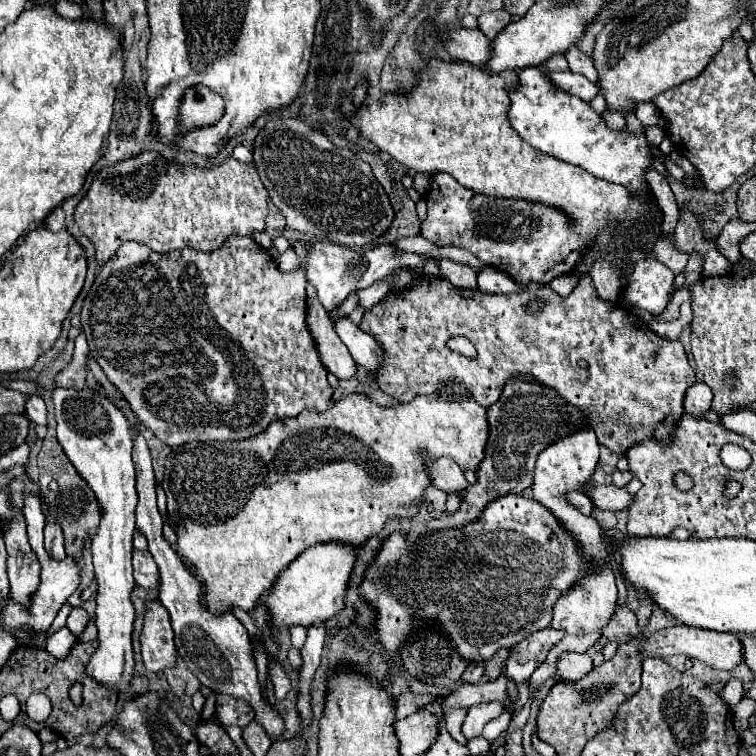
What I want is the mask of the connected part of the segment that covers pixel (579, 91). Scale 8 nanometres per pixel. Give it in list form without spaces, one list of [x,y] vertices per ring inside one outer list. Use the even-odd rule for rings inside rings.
[[[572,70],[552,72],[552,74],[548,74],[548,76],[550,76],[550,80],[552,80],[558,88],[562,88],[562,90],[566,90],[566,92],[582,98],[582,100],[588,100],[588,102],[600,92],[598,84],[590,82],[586,76],[582,76],[582,74],[578,74],[578,72],[572,72]]]

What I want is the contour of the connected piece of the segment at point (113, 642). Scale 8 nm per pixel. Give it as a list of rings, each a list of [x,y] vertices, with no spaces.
[[[54,388],[52,390],[52,402],[56,404],[56,435],[58,442],[62,444],[68,460],[74,464],[78,474],[88,482],[88,486],[94,490],[94,496],[100,504],[102,520],[98,524],[98,530],[92,538],[92,558],[94,558],[94,570],[98,578],[98,608],[96,608],[96,626],[98,626],[98,650],[94,652],[90,660],[90,668],[86,670],[90,676],[94,676],[98,682],[102,682],[108,688],[122,690],[128,686],[132,680],[134,672],[134,652],[132,652],[132,622],[134,622],[134,606],[130,602],[130,592],[134,588],[132,553],[133,553],[133,533],[129,533],[129,528],[133,528],[133,516],[138,502],[138,492],[136,492],[136,472],[132,464],[132,444],[134,444],[134,434],[128,426],[128,420],[124,414],[102,394],[92,392],[90,388],[82,390],[66,390],[66,388]]]

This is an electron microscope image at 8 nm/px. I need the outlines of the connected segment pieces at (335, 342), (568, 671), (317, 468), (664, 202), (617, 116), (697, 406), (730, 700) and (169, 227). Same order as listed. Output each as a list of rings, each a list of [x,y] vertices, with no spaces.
[[[308,282],[306,286],[308,292],[308,330],[316,340],[316,348],[320,354],[322,364],[328,368],[328,372],[332,372],[336,378],[340,380],[350,380],[356,372],[354,360],[348,352],[348,348],[344,346],[344,342],[338,338],[334,324],[330,322],[328,310],[322,308],[314,286]]]
[[[564,652],[558,662],[556,662],[558,674],[562,676],[562,680],[578,680],[582,678],[586,672],[590,672],[592,660],[588,654],[578,654],[578,652]]]
[[[446,384],[440,386],[440,390],[432,396],[420,394],[412,402],[406,404],[396,404],[392,408],[380,406],[378,402],[370,400],[366,394],[350,394],[344,396],[342,400],[336,400],[326,412],[316,412],[316,410],[304,410],[296,418],[286,418],[286,420],[276,420],[266,428],[266,432],[260,432],[258,436],[252,436],[250,440],[226,440],[226,442],[186,442],[182,448],[172,448],[172,452],[166,458],[166,474],[162,480],[162,488],[168,498],[168,512],[178,520],[178,556],[186,558],[188,562],[194,564],[192,574],[202,582],[204,586],[204,600],[206,606],[214,614],[228,612],[232,606],[240,606],[246,612],[250,612],[262,594],[266,594],[274,578],[290,566],[292,560],[296,560],[306,548],[320,544],[320,542],[344,542],[344,544],[354,544],[360,546],[364,540],[370,536],[378,534],[388,520],[392,518],[414,518],[420,510],[420,504],[424,500],[424,490],[432,484],[430,474],[426,472],[426,462],[436,460],[440,456],[450,456],[462,470],[474,470],[478,472],[480,462],[484,458],[484,448],[488,440],[488,420],[486,420],[486,408],[482,408],[472,396],[466,396],[464,400],[454,398]]]
[[[654,168],[646,171],[646,180],[664,213],[661,230],[672,232],[679,218],[679,208],[674,194],[666,179]]]
[[[606,110],[602,116],[606,120],[609,128],[612,128],[613,130],[622,130],[622,128],[626,125],[625,117],[619,112]]]
[[[696,382],[692,388],[688,388],[684,398],[684,410],[686,414],[694,418],[702,418],[712,404],[712,390],[704,382]]]
[[[732,678],[728,680],[722,694],[720,694],[728,706],[736,706],[742,698],[744,698],[744,688],[742,688],[742,682],[738,678]]]
[[[144,150],[136,158],[96,174],[86,198],[76,208],[76,224],[92,240],[100,264],[106,264],[128,240],[142,242],[156,252],[186,246],[212,252],[232,234],[252,236],[264,232],[266,200],[268,192],[252,164],[228,158],[216,170],[182,168],[160,160],[156,152]]]

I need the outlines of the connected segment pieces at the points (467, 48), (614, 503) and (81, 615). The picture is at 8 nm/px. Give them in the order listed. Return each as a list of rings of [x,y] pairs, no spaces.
[[[454,28],[450,32],[448,52],[454,60],[482,66],[490,58],[490,38],[484,36],[482,30],[478,30],[478,28],[474,28],[474,30]]]
[[[596,486],[594,490],[584,488],[582,492],[588,494],[600,510],[620,512],[620,510],[628,510],[630,504],[634,502],[634,494],[618,486]]]
[[[74,606],[72,612],[70,612],[70,616],[68,616],[66,626],[68,626],[68,630],[78,638],[78,636],[84,632],[88,620],[90,620],[90,616],[88,616],[86,608],[84,608],[84,606]]]

